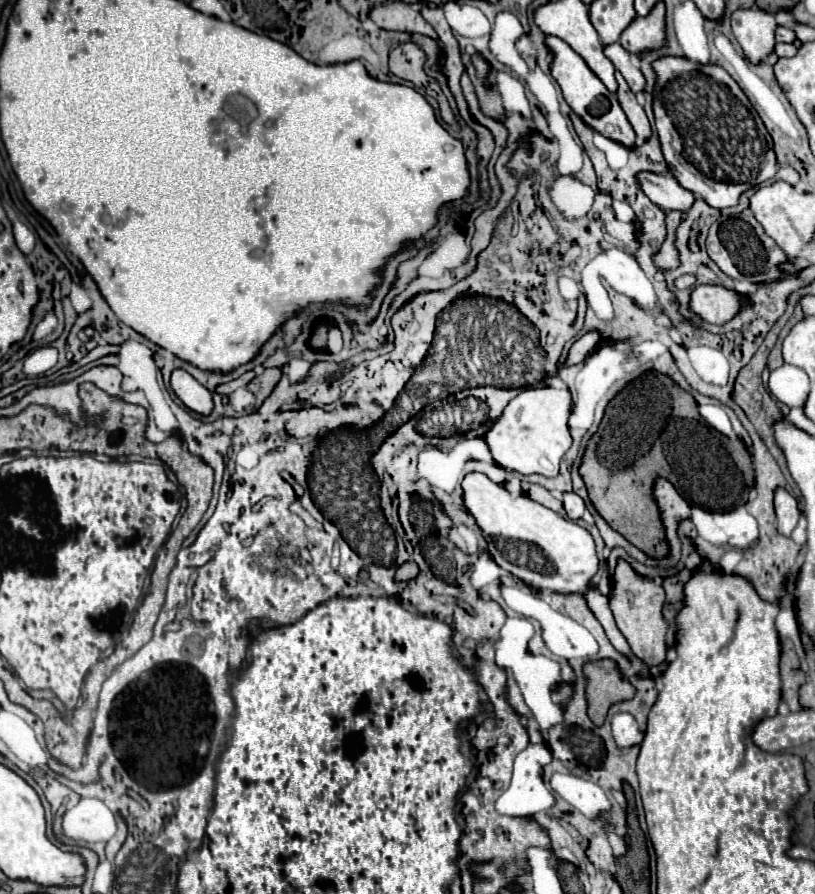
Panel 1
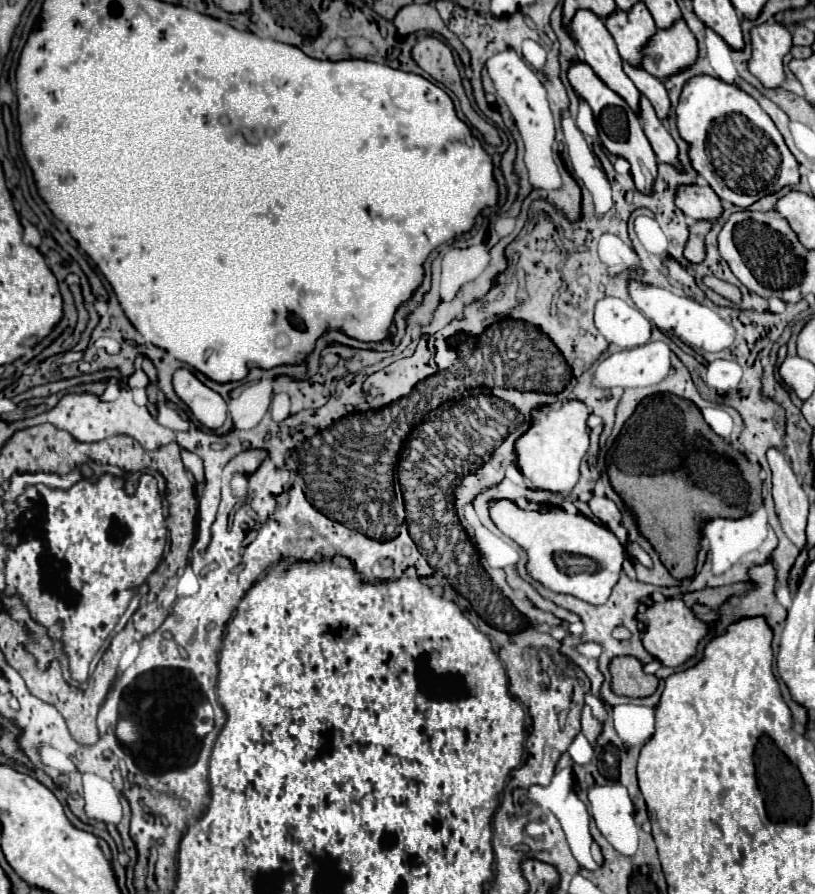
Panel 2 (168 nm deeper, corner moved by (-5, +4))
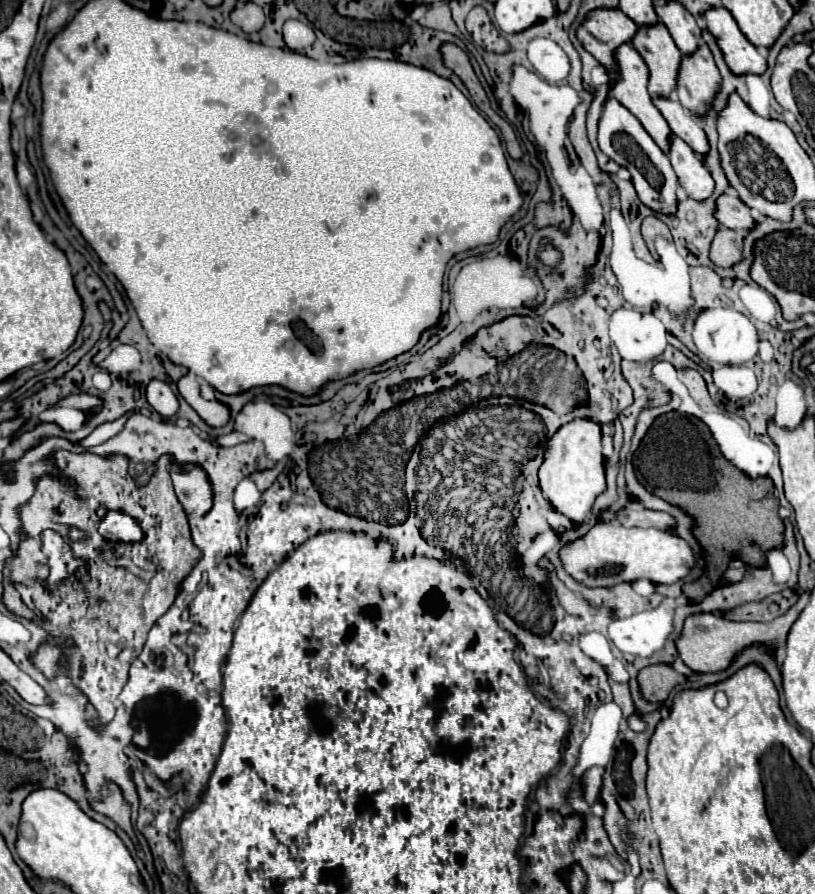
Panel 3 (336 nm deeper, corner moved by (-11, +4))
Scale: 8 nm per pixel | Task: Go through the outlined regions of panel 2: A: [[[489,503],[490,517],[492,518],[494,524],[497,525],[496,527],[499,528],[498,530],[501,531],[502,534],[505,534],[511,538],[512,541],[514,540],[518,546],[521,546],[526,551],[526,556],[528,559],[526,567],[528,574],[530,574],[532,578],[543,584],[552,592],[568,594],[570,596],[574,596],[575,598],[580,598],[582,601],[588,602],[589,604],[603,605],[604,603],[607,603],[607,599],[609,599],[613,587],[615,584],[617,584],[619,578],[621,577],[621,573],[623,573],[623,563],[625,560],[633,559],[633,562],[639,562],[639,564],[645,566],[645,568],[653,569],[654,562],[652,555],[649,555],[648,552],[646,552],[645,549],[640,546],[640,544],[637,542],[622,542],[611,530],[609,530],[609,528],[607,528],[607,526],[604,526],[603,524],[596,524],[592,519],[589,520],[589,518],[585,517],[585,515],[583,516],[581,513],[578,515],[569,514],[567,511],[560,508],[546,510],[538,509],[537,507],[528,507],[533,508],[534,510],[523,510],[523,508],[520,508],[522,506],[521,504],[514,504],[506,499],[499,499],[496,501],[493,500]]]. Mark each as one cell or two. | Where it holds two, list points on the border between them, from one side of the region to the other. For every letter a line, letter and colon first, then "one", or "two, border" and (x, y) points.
A: one

